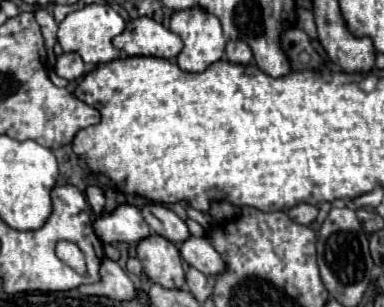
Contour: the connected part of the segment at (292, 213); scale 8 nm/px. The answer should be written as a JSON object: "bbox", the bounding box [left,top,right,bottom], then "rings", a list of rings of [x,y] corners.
{"bbox":[287,203,317,225],"rings":[[[301,203],[301,205],[293,207],[293,209],[289,209],[287,215],[289,215],[289,219],[293,219],[295,223],[311,225],[311,223],[315,221],[315,217],[317,217],[317,207],[307,205],[307,203]]]}

